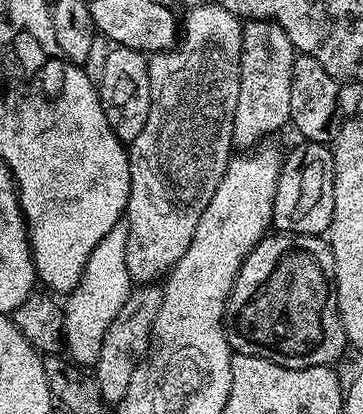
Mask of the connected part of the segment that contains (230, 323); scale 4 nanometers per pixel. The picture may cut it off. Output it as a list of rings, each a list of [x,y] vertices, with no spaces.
[[[265,235],[240,266],[223,324],[237,355],[262,357],[290,369],[335,364],[346,340],[336,308],[332,244],[319,235]]]

